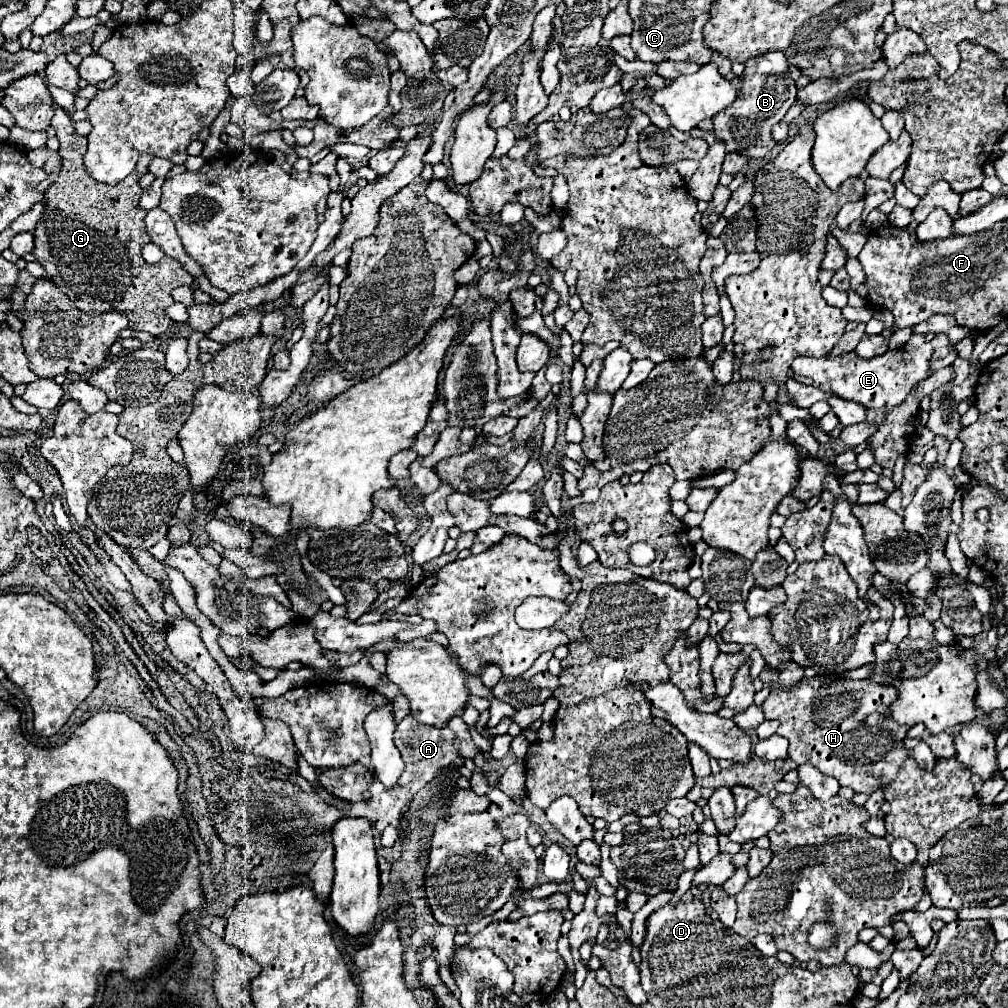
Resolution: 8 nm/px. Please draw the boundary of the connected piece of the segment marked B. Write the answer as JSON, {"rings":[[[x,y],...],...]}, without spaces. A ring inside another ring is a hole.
{"rings":[[[767,52],[747,60],[737,100],[713,118],[717,140],[727,146],[727,152],[739,152],[749,158],[763,158],[777,144],[771,136],[771,128],[781,122],[795,98],[797,86],[787,72],[787,58],[783,52]]]}

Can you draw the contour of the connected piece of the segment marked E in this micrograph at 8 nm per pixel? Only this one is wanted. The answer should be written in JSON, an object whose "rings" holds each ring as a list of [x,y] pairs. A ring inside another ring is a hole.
{"rings":[[[925,342],[921,348],[905,352],[905,350],[889,350],[883,356],[863,360],[855,352],[837,356],[837,358],[809,358],[809,356],[799,356],[793,362],[793,372],[797,376],[807,376],[813,380],[813,384],[829,384],[829,388],[843,400],[859,402],[865,404],[867,408],[889,412],[891,408],[899,406],[911,392],[911,388],[929,378],[929,360],[933,356],[933,346]]]}

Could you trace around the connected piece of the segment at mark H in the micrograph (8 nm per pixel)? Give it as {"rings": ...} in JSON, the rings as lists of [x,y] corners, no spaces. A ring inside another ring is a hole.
{"rings":[[[839,674],[803,678],[791,688],[773,686],[769,698],[763,702],[763,712],[767,720],[777,720],[777,734],[789,740],[789,758],[795,764],[811,762],[823,774],[839,780],[841,786],[849,786],[855,792],[873,794],[877,788],[885,790],[899,774],[901,764],[909,758],[909,750],[903,740],[911,726],[899,724],[889,716],[889,706],[899,698],[897,688],[877,684],[873,680],[849,680]]]}

